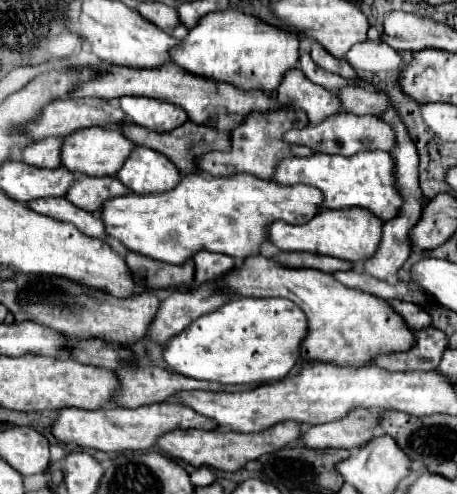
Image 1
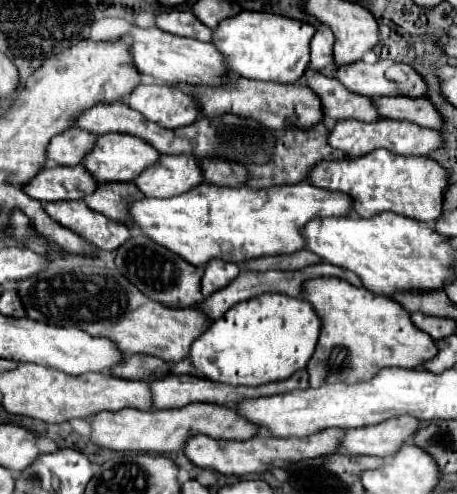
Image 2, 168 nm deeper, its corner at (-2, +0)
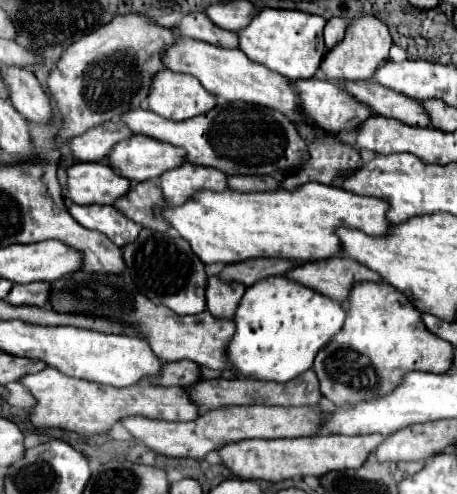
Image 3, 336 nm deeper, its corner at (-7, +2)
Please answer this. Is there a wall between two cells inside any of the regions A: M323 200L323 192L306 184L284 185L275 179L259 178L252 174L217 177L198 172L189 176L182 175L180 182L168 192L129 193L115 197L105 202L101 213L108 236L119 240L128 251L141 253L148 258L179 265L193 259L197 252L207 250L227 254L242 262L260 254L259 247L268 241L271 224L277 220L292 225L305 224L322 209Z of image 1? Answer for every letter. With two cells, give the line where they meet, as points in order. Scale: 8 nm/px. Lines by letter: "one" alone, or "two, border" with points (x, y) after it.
A: one

